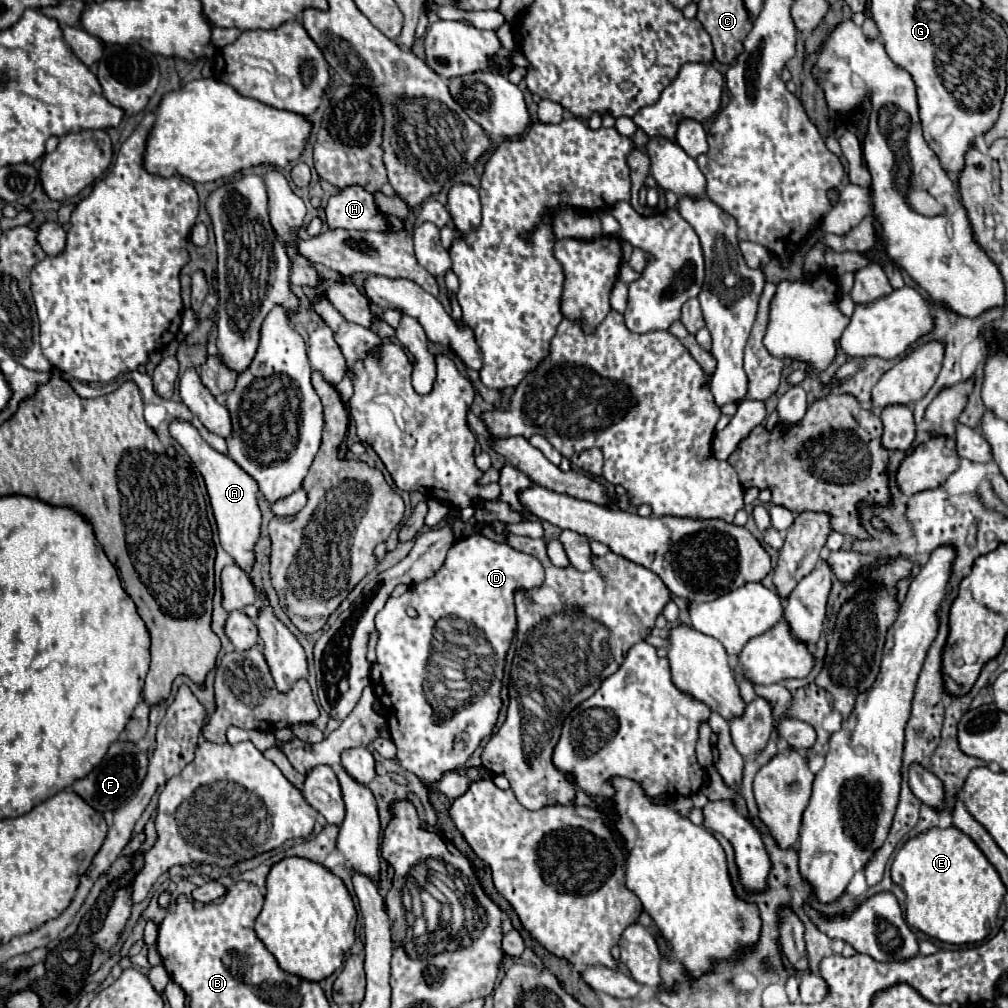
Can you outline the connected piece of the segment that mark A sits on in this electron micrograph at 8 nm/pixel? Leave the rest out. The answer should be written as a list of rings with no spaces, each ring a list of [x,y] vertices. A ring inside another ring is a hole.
[[[171,422],[169,432],[185,448],[192,464],[205,480],[211,508],[213,508],[217,528],[219,528],[219,542],[223,550],[229,556],[233,556],[239,568],[243,568],[245,572],[251,572],[255,566],[255,544],[259,542],[259,530],[261,530],[261,510],[257,504],[257,492],[259,492],[257,482],[243,468],[239,468],[229,456],[213,450],[199,436],[197,428],[193,428],[189,422]]]

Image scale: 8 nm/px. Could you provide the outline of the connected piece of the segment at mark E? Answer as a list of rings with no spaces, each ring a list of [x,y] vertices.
[[[955,826],[945,830],[931,828],[915,838],[909,838],[895,856],[895,862],[891,866],[891,876],[907,894],[905,898],[907,924],[925,932],[927,936],[933,936],[949,944],[971,944],[971,942],[985,940],[987,938],[985,934],[989,934],[997,922],[999,906],[1005,896],[1005,886],[997,870],[989,864],[989,860],[975,846],[975,842]]]

